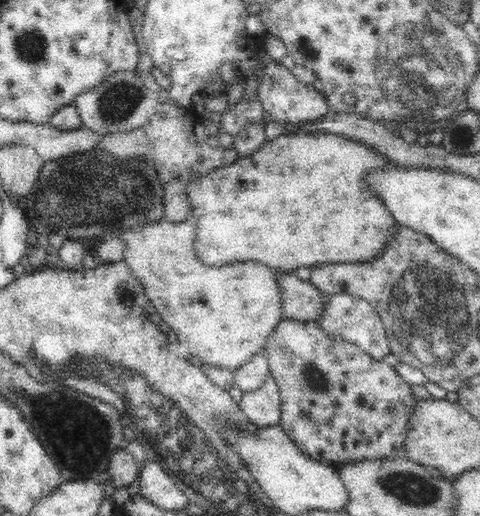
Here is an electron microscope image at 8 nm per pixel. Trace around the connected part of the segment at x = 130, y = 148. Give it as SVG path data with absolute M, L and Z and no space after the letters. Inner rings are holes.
M162 101L145 126L127 132L109 132L101 138L96 147L117 159L147 159L149 163L155 164L158 178L165 182L165 201L162 202L164 218L169 222L183 222L189 218L192 211L183 191L186 190L188 182L210 170L235 163L239 157L230 147L211 148L208 142L210 135L203 126L203 119L191 107L179 108L179 103L175 101Z

